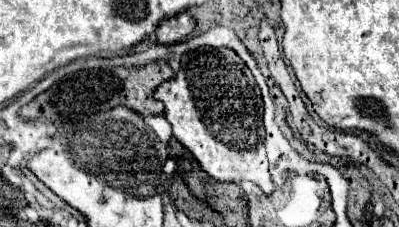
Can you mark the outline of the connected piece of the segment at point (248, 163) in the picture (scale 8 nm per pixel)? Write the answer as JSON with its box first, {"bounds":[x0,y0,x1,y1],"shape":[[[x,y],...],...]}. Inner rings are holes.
{"bounds":[154,47,274,195],"shape":[[[200,47],[196,51],[184,53],[180,69],[168,81],[164,81],[154,97],[164,103],[164,115],[172,125],[174,137],[198,159],[200,167],[218,181],[252,181],[268,195],[274,191],[274,183],[268,171],[268,159],[264,151],[264,127],[262,127],[262,99],[260,87],[246,67],[246,63],[236,55],[236,51],[222,47]]]}

